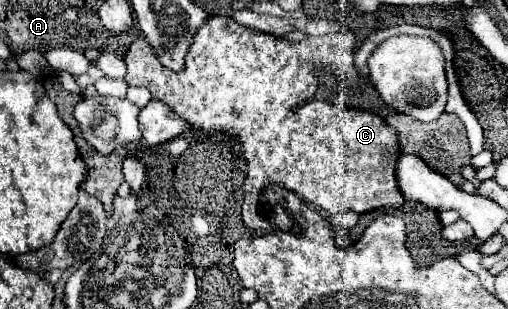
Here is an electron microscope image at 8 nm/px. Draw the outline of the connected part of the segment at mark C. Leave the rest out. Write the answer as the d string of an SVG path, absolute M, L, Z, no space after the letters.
M208 16L190 42L186 68L182 72L174 72L162 66L156 50L140 38L132 42L124 54L128 68L124 80L128 86L148 88L152 98L168 104L192 128L202 132L226 132L228 136L234 136L238 144L242 144L246 158L246 178L242 184L242 220L250 230L266 230L270 228L270 220L262 214L262 198L264 194L272 196L274 190L278 190L274 186L298 194L306 204L322 208L328 214L340 214L348 210L364 214L376 208L400 208L404 204L404 196L396 180L396 162L400 158L398 130L370 110L338 108L314 98L321 85L318 74L326 68L336 72L336 80L344 80L348 86L358 84L358 72L354 68L355 44L354 34L346 31L334 32L332 40L330 36L318 36L306 38L302 42L290 42L276 34L260 30L256 32L252 28L240 26L232 18Z

